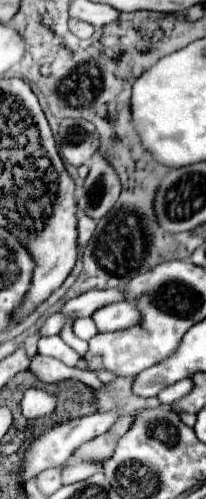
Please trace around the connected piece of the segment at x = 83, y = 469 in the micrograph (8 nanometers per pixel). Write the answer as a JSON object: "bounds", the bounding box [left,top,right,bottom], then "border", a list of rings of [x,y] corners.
{"bounds":[63,463,101,483],"border":[[[77,463],[73,467],[63,469],[63,483],[75,483],[81,479],[87,479],[89,475],[101,471],[101,465],[97,463]]]}

